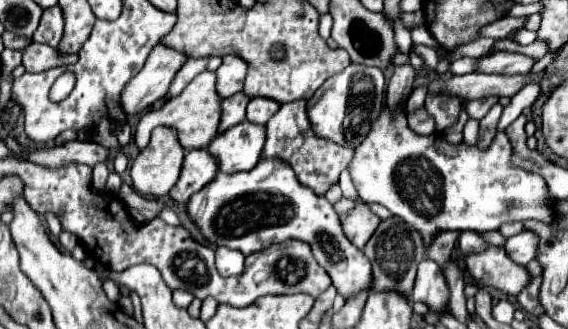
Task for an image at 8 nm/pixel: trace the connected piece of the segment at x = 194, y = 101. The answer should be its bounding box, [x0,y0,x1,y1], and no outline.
[136,72,222,150]

